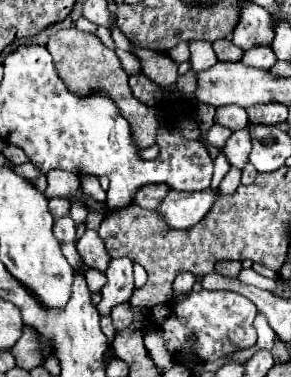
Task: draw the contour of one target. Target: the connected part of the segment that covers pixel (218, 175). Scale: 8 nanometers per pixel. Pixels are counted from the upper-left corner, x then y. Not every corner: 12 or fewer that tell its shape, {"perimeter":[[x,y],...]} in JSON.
{"perimeter":[[224,153],[216,157],[210,185],[218,191],[220,182],[230,165]]}

